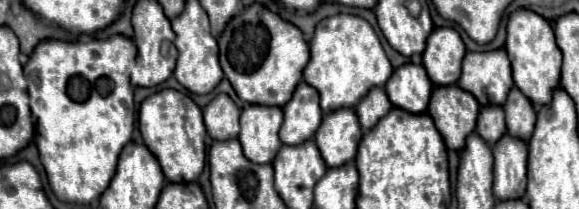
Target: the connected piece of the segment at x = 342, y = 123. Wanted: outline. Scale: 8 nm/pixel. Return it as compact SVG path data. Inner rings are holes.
M341 107L341 109L335 109L335 111L327 113L323 117L323 123L321 123L319 131L315 133L315 143L321 151L327 167L339 167L339 163L353 161L359 139L361 139L361 125L359 125L359 119L357 119L355 111L349 109L349 107Z

